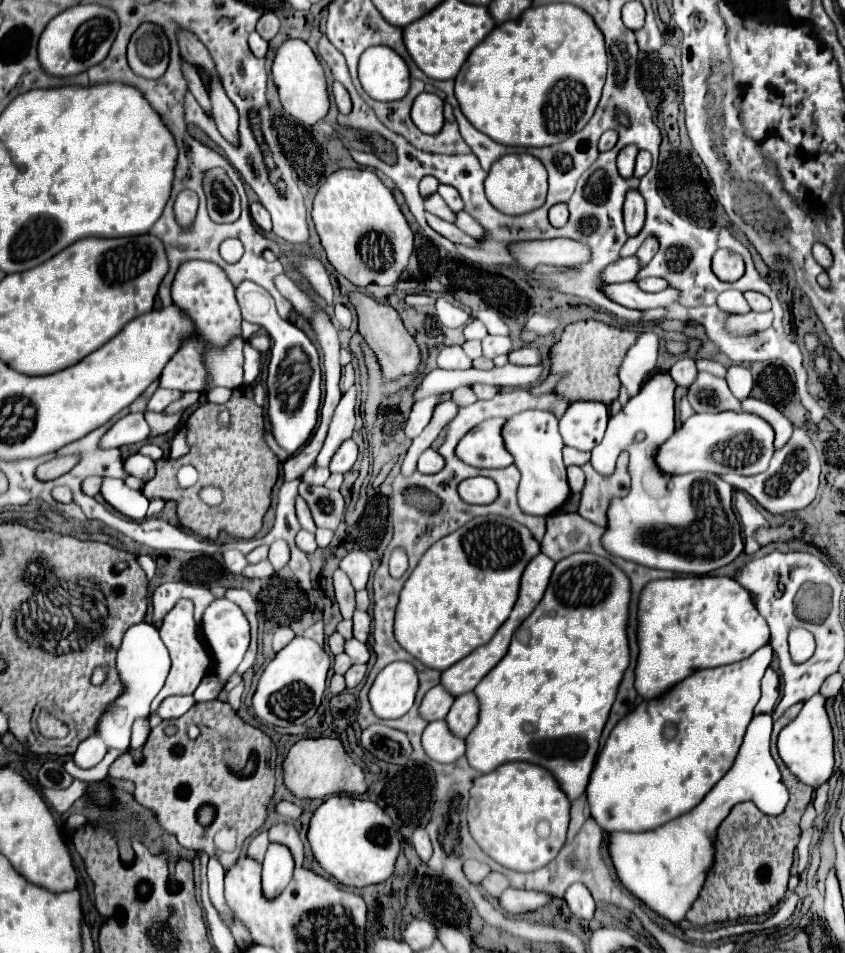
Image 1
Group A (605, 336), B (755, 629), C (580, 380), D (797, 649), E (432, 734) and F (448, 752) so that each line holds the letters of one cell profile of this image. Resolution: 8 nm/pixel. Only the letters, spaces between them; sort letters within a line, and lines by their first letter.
A C
B
D
E F

